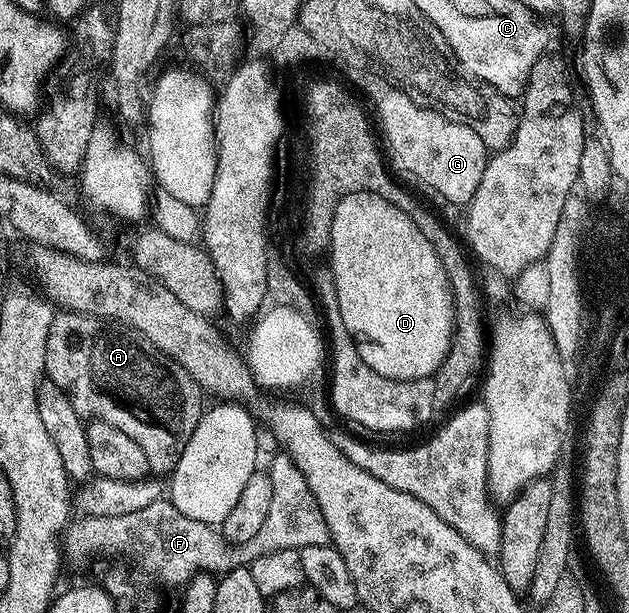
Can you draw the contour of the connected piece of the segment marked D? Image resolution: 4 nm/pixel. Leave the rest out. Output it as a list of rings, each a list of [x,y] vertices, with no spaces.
[[[348,194],[336,206],[329,256],[328,267],[335,276],[340,318],[344,318],[344,326],[348,326],[348,334],[352,334],[356,350],[360,350],[360,358],[364,358],[376,374],[384,374],[384,378],[415,380],[433,377],[452,347],[454,296],[450,293],[444,266],[440,266],[440,258],[432,242],[420,234],[420,226],[416,226],[404,210],[380,198],[380,194]]]

